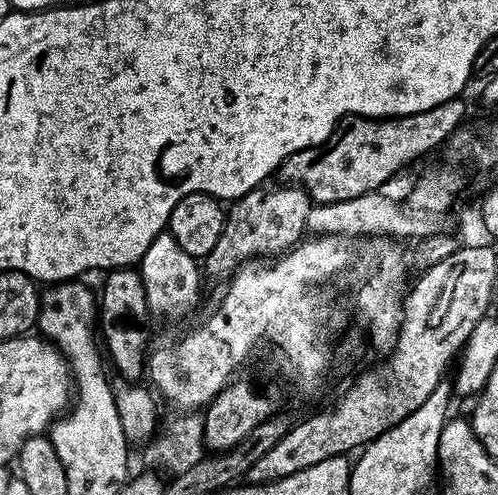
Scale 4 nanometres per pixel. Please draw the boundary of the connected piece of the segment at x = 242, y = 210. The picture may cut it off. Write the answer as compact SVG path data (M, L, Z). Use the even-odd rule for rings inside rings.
M276 183L252 188L228 205L223 234L219 234L215 250L203 257L203 272L208 279L210 276L213 280L228 282L242 264L258 258L284 256L290 248L296 248L301 243L307 232L310 198L296 184Z

